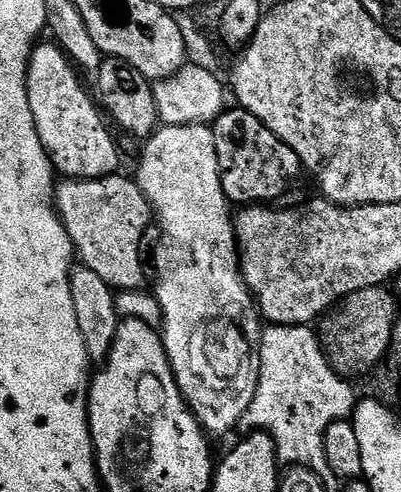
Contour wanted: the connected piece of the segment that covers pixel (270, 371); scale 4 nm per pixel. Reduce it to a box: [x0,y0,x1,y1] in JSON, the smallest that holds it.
[243,324,358,474]

